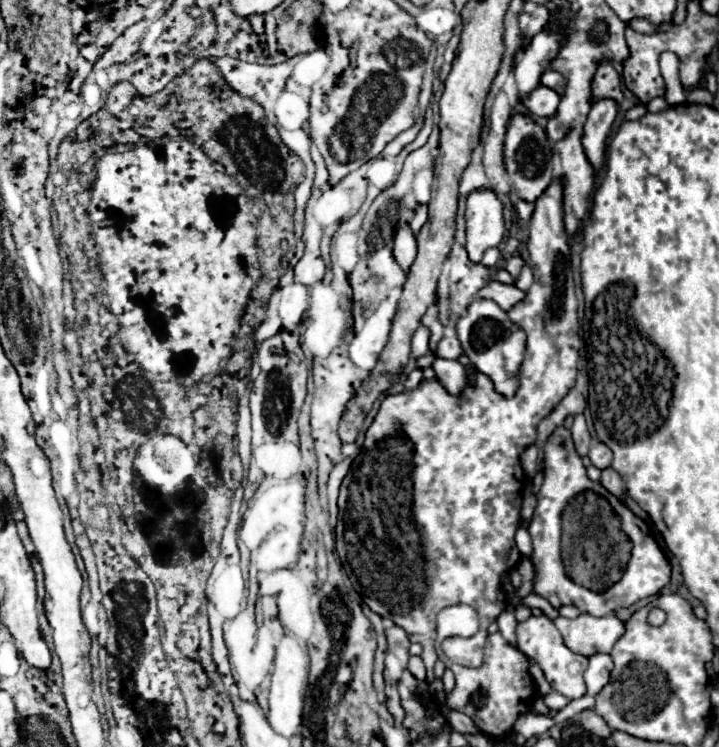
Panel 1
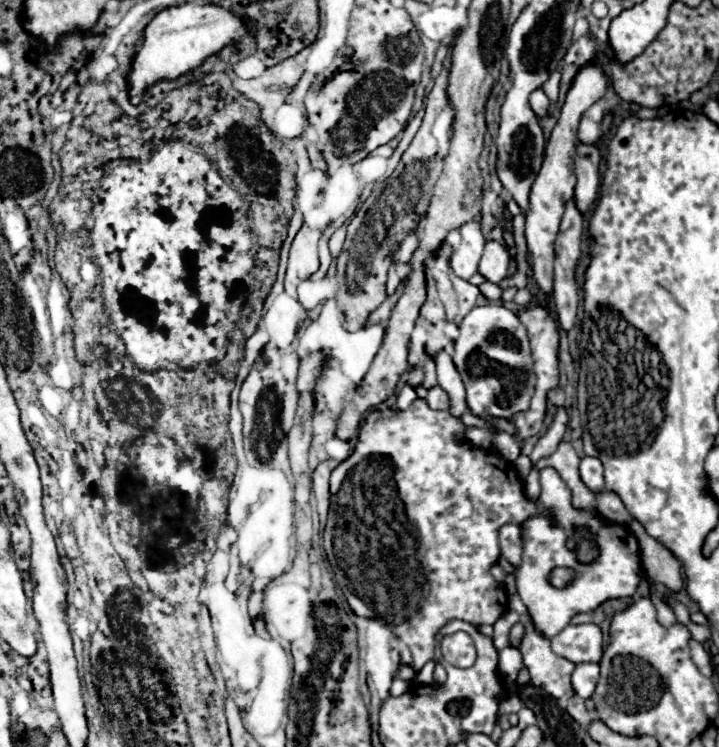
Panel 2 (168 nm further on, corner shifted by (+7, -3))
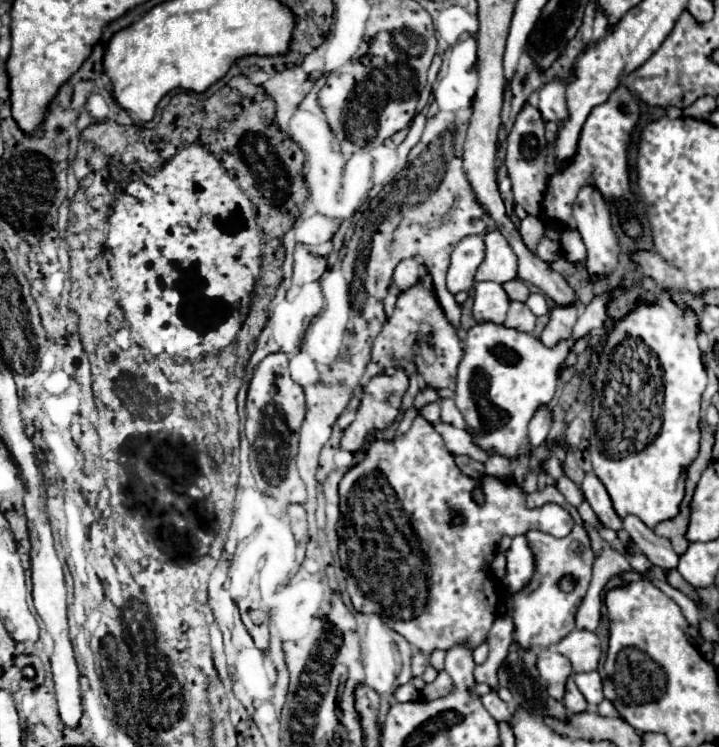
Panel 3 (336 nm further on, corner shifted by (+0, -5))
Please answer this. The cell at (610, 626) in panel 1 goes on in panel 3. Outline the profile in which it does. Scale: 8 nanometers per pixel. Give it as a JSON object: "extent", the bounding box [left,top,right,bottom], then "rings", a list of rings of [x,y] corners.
{"extent":[555,629,601,673],"rings":[[[587,629],[571,631],[555,645],[555,649],[571,661],[575,673],[597,669],[601,659],[601,641],[593,631]]]}

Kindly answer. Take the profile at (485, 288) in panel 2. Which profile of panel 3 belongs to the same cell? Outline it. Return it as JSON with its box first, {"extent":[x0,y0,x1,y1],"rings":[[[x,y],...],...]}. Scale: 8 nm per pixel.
{"extent":[473,283,509,323],"rings":[[[477,283],[473,287],[475,291],[475,303],[473,303],[473,315],[477,323],[493,321],[493,323],[503,323],[507,309],[509,309],[509,295],[499,283]]]}

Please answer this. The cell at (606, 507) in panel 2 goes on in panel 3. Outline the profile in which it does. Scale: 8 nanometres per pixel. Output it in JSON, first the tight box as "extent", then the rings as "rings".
{"extent":[623,515,679,569],"rings":[[[635,515],[623,517],[623,529],[631,535],[639,551],[645,553],[655,567],[667,567],[667,569],[677,567],[679,559],[677,553],[671,549],[671,543],[663,537],[657,537],[649,527],[645,527],[645,523],[639,517]]]}

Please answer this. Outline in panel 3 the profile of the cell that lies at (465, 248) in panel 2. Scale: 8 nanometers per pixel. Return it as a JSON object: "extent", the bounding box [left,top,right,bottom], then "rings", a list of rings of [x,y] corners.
{"extent":[447,235,485,293],"rings":[[[467,235],[457,243],[447,271],[447,287],[451,293],[469,291],[475,285],[475,271],[483,263],[483,247],[485,241],[481,235]]]}

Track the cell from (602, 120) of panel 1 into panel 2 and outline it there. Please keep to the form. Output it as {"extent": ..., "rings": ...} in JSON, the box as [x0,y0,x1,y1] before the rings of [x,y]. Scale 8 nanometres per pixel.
{"extent":[574,145,600,215],"rings":[[[578,145],[576,151],[576,189],[574,189],[574,201],[576,209],[580,209],[582,215],[590,211],[590,205],[598,199],[600,189],[600,151],[594,145]]]}

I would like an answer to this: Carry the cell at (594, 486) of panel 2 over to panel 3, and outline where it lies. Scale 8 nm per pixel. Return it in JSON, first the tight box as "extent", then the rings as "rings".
{"extent":[581,473,621,529],"rings":[[[587,473],[581,483],[581,491],[605,527],[609,527],[609,529],[621,527],[621,517],[615,513],[611,497],[597,475]]]}

